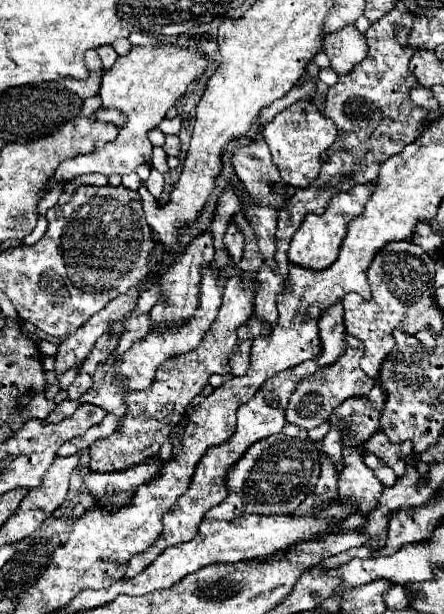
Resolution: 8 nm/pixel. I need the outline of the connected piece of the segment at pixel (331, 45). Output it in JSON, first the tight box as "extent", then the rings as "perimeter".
{"extent":[324,25,368,77],"perimeter":[[[348,25],[336,33],[330,33],[324,39],[324,53],[330,57],[332,71],[342,77],[354,69],[368,55],[368,45],[364,41],[364,33],[356,29],[356,25]]]}

